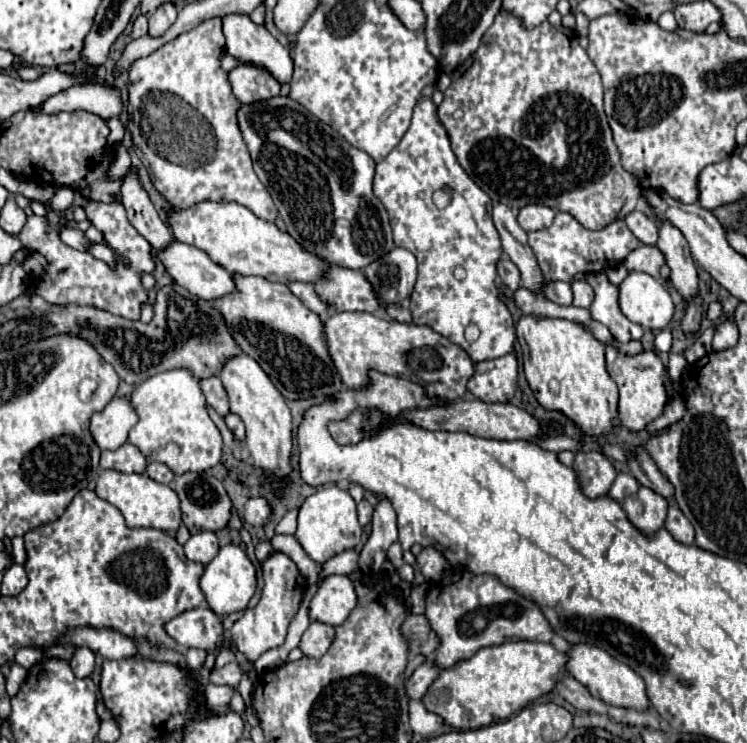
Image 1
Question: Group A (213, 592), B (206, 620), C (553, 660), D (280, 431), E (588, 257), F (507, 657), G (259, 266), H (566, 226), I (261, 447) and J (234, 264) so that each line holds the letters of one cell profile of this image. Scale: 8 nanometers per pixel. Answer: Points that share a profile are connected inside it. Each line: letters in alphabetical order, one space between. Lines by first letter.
A
B
C F
D I
E H
G J

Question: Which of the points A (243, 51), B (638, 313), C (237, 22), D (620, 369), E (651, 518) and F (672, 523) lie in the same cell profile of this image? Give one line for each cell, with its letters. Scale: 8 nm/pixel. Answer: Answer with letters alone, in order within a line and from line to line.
A C
B
D
E
F

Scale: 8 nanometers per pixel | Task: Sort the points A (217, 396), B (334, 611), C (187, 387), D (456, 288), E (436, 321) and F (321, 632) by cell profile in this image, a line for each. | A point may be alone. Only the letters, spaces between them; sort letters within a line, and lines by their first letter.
A
B
C
D E
F

